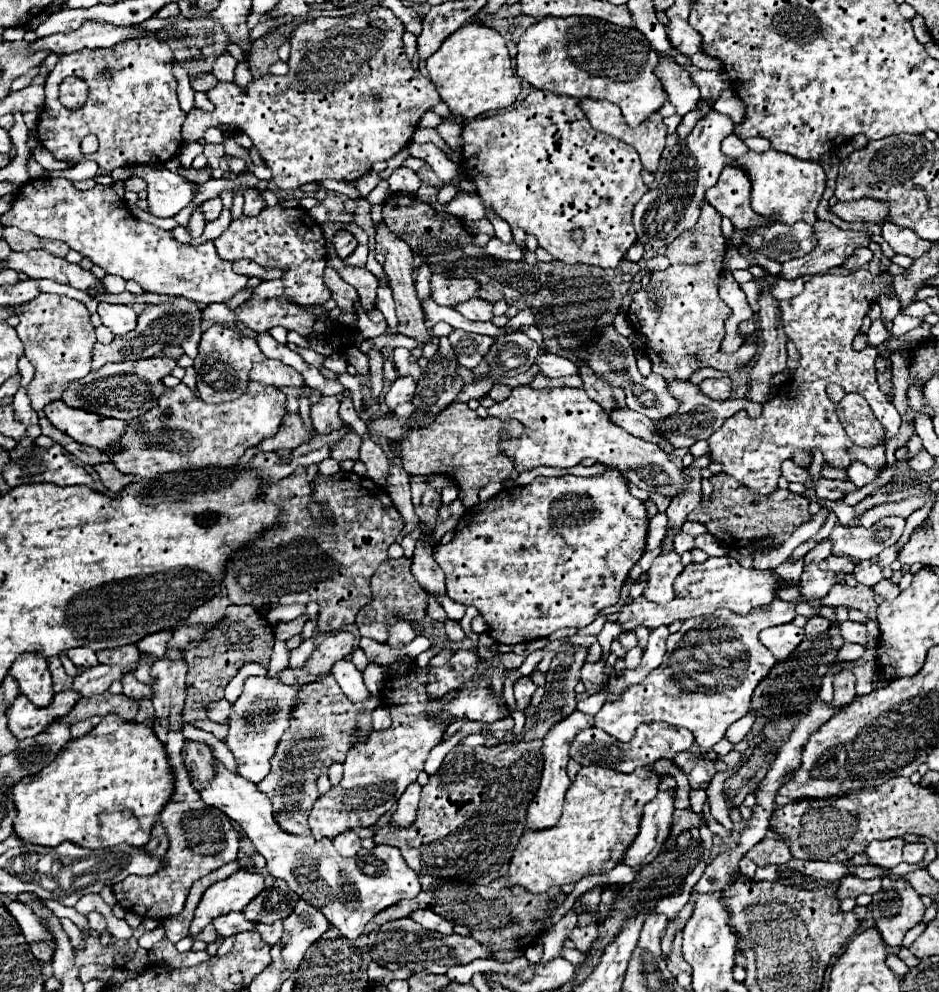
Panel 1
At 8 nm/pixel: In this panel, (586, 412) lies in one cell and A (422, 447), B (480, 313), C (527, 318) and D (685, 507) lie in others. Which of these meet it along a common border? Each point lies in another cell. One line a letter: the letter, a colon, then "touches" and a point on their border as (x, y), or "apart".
A: touches (510, 440)
B: apart
C: apart
D: touches (689, 484)

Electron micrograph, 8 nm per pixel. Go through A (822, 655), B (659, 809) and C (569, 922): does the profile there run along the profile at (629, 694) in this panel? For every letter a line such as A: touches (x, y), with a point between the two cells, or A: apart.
A: touches (758, 684)
B: apart
C: apart

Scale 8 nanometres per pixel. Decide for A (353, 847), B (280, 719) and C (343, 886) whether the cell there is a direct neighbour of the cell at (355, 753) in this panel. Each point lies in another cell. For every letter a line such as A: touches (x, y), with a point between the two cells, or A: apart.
A: touches (342, 832)
B: apart
C: touches (320, 838)

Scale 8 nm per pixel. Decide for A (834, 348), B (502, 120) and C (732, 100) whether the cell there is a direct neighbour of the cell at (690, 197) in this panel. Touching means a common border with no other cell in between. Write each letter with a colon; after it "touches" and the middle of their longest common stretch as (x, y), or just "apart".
A: apart
B: touches (632, 215)
C: touches (724, 115)

